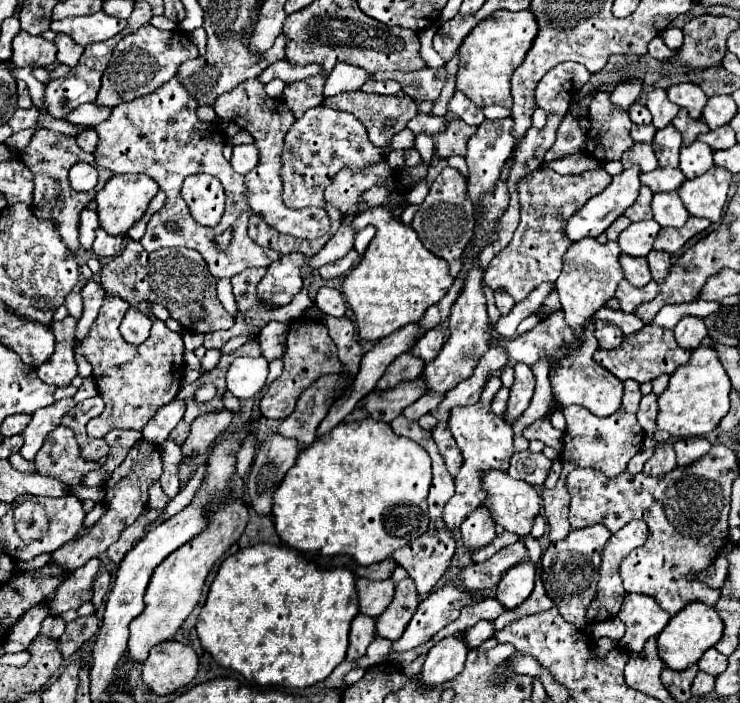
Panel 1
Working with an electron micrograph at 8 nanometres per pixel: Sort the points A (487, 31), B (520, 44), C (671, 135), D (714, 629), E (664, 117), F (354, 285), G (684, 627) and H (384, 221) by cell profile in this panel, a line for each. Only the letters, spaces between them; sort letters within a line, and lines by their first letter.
A B
C
D G
E
F H

